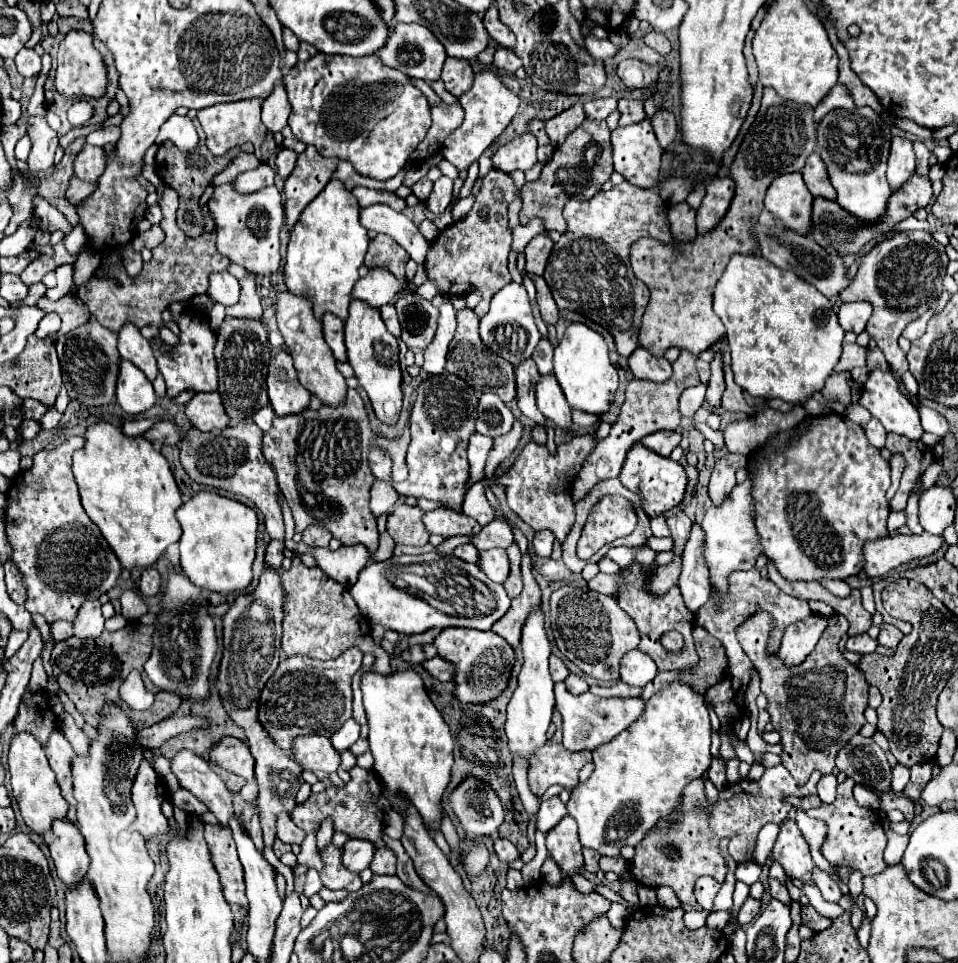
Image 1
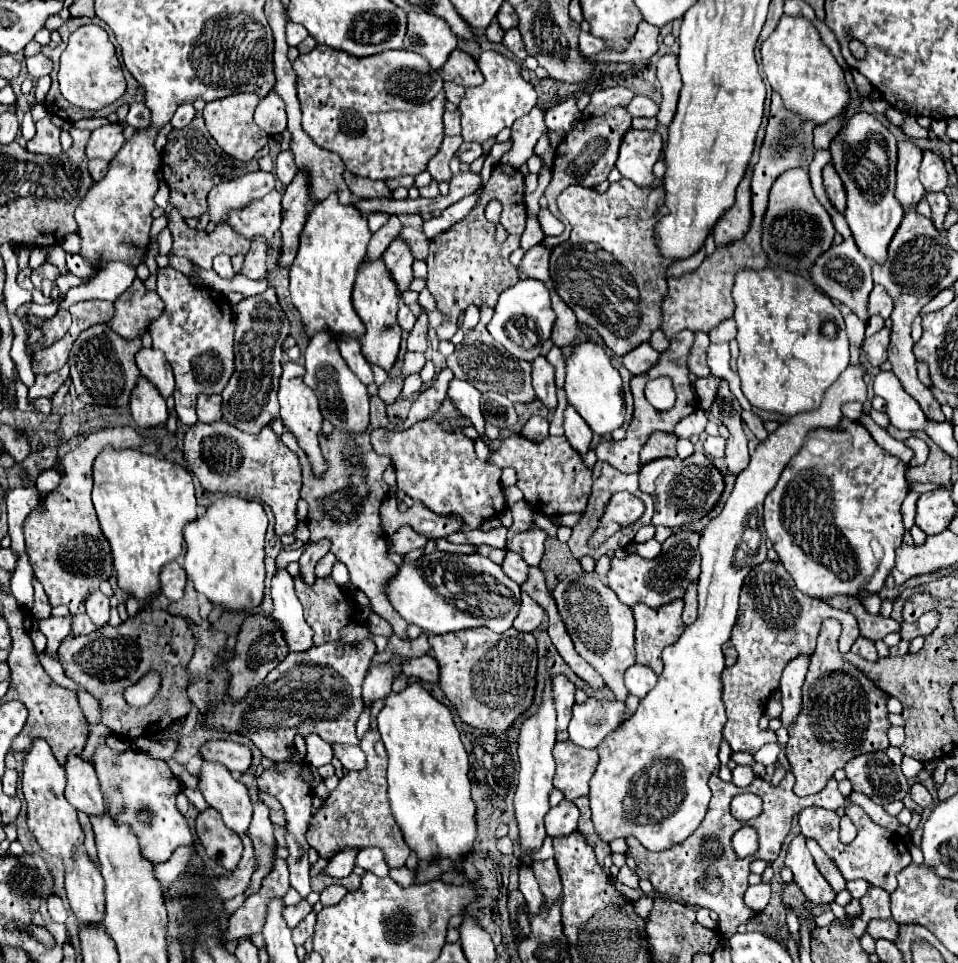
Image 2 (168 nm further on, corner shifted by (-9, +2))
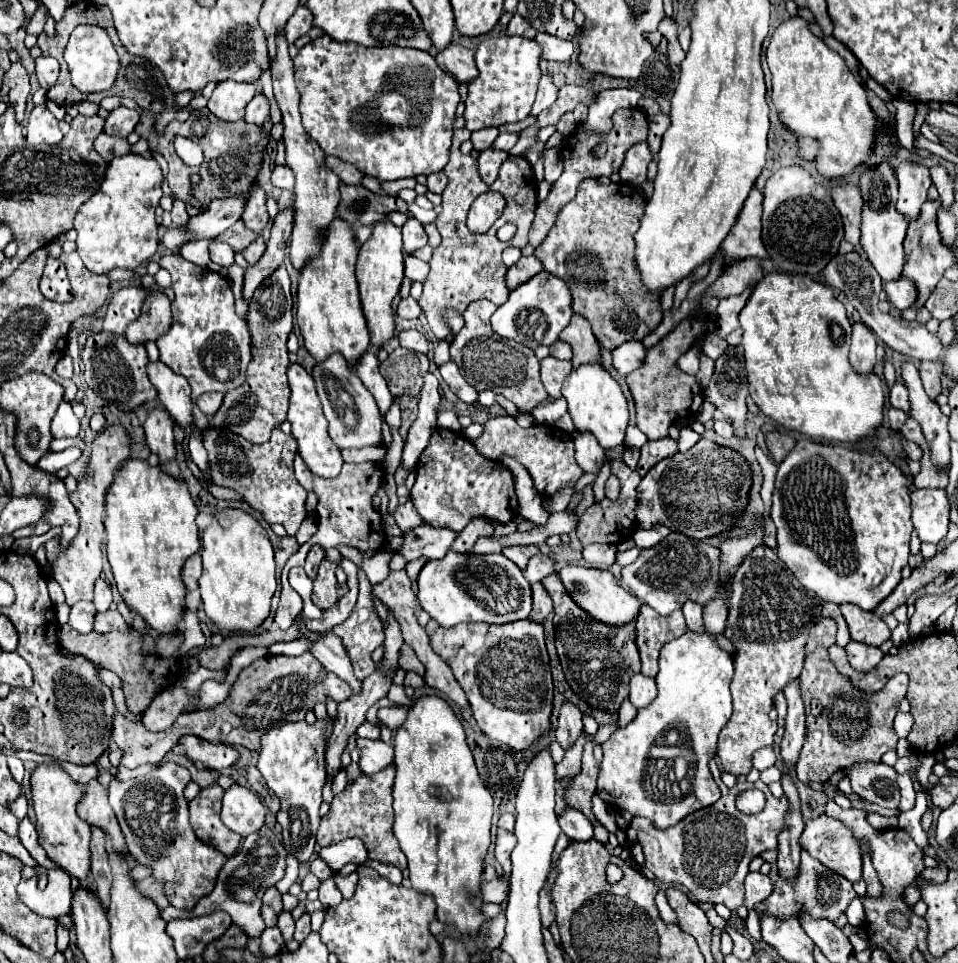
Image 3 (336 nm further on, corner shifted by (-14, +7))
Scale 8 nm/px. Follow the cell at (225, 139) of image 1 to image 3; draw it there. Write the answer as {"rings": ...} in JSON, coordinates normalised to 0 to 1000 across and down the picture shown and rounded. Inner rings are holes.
{"rings":[[[230,84],[217,103],[217,113],[232,126],[253,124],[257,107],[267,99],[265,86],[248,84]]]}

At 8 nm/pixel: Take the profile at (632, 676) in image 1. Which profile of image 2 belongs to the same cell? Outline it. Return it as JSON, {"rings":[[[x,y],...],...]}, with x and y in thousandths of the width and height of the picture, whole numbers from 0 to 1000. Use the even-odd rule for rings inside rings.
{"rings":[[[661,690],[652,698],[652,712],[659,721],[671,725],[686,710],[686,700],[673,690]]]}

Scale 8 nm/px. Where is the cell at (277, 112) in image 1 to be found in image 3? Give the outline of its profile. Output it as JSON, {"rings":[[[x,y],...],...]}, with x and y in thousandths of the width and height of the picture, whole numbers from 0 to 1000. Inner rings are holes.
{"rings":[[[265,99],[265,103],[257,109],[255,126],[257,128],[265,128],[265,130],[273,130],[280,121],[282,121],[280,103],[276,99]]]}

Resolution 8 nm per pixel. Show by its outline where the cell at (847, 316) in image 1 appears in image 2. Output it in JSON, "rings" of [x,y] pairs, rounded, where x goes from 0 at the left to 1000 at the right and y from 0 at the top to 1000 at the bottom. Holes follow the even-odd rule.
{"rings":[[[913,297],[907,305],[907,316],[905,316],[905,328],[922,328],[922,330],[928,330],[932,322],[932,312],[930,307],[920,299],[920,297]]]}

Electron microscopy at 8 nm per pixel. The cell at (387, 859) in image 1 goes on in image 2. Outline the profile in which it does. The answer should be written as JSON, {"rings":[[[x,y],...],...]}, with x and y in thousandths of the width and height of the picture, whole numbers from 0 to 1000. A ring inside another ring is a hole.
{"rings":[[[377,881],[373,885],[373,899],[381,901],[383,906],[389,906],[391,910],[406,910],[406,897],[400,891],[400,885],[396,881]]]}

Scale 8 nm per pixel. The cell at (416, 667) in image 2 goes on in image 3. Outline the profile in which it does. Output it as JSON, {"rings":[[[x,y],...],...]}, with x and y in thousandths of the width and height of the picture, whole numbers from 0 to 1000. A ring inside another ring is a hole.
{"rings":[[[424,668],[418,672],[415,691],[418,691],[422,697],[434,697],[436,701],[443,701],[443,693],[441,693],[441,688],[436,686],[436,682],[432,680],[432,676],[430,676]]]}

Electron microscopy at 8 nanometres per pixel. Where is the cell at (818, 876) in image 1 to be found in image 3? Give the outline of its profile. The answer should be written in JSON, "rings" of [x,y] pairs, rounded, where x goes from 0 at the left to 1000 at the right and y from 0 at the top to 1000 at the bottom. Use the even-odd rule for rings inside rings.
{"rings":[[[854,846],[850,850],[841,853],[841,861],[835,869],[835,880],[841,882],[850,892],[854,892],[858,898],[864,902],[877,907],[885,915],[896,915],[900,913],[900,890],[898,890],[898,877],[889,863],[875,850],[864,848],[864,846]]]}

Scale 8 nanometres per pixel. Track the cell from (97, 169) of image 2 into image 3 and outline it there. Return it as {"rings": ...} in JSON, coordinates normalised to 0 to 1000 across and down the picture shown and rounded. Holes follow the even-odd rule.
{"rings":[[[106,138],[100,144],[98,153],[111,167],[117,167],[119,163],[136,159],[136,151],[134,151],[132,144],[125,144],[125,142],[119,142],[119,140],[111,140],[111,138]]]}

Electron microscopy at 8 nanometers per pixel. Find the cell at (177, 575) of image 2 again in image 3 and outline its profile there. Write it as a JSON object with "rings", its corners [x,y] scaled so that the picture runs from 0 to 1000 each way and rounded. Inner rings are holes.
{"rings":[[[205,574],[194,583],[194,587],[190,591],[190,601],[196,612],[207,612],[209,597],[211,597],[211,578]]]}

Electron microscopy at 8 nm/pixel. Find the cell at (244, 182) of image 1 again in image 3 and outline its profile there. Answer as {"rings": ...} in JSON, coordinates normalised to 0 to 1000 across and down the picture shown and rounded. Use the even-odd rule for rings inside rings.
{"rings":[[[253,205],[225,207],[211,221],[207,221],[205,225],[198,225],[194,234],[173,238],[167,250],[173,259],[186,261],[190,254],[194,254],[198,250],[223,248],[251,227],[255,213],[257,211]]]}

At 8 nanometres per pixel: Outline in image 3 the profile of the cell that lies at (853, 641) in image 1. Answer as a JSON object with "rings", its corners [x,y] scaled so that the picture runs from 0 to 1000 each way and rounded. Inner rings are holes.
{"rings":[[[891,666],[883,670],[883,680],[885,680],[885,688],[889,691],[889,695],[898,699],[910,697],[923,682],[923,678],[916,672],[904,672],[902,668],[891,668]]]}

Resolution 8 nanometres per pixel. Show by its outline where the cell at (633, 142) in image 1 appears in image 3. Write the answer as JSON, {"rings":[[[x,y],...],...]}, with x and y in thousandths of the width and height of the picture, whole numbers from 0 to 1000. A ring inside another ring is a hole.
{"rings":[[[664,148],[656,159],[653,159],[653,167],[647,175],[647,184],[649,190],[668,194],[674,188],[674,178],[676,178],[676,169],[681,167],[681,159],[676,155],[676,148]]]}

